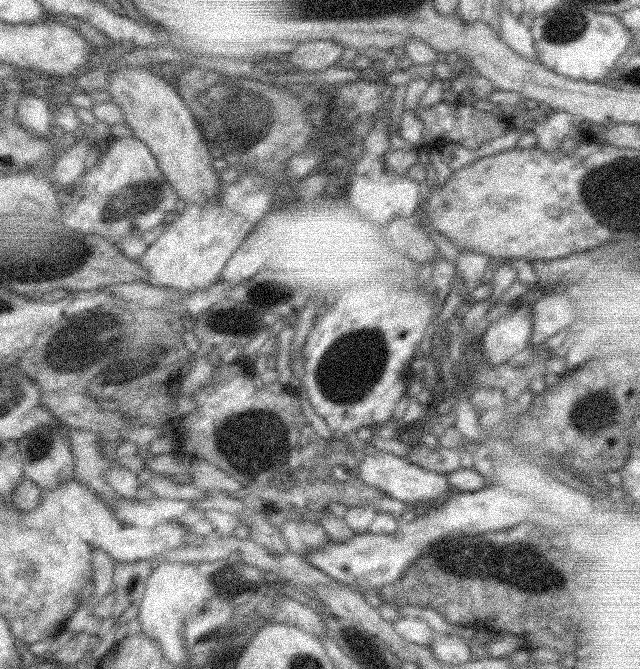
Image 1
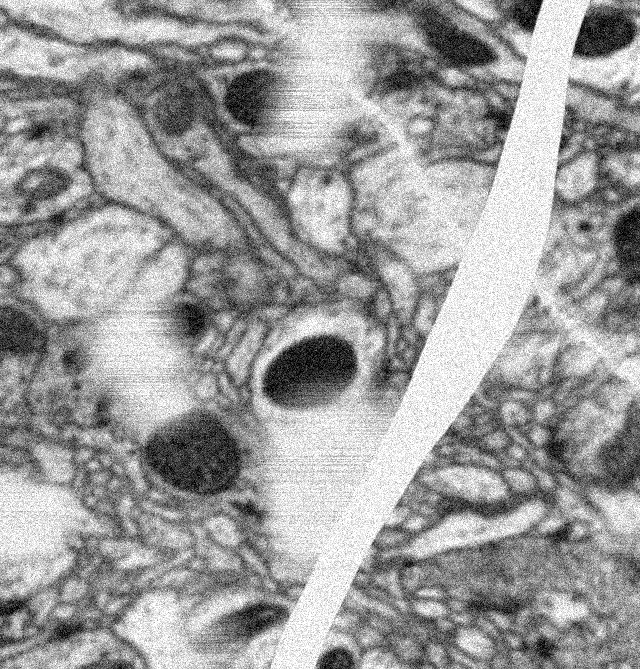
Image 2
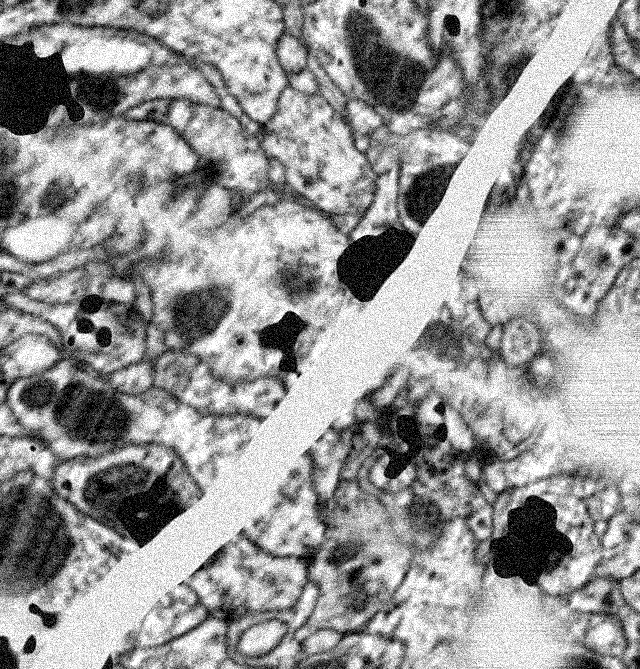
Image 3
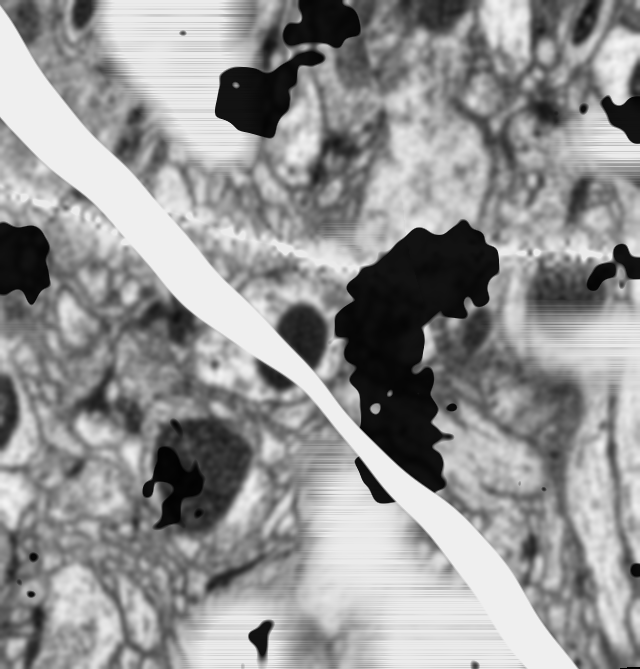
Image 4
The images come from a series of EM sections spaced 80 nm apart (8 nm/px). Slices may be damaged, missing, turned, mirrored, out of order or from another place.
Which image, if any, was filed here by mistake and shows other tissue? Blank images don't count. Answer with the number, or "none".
3

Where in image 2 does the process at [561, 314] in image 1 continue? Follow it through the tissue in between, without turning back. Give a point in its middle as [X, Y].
[580, 362]

